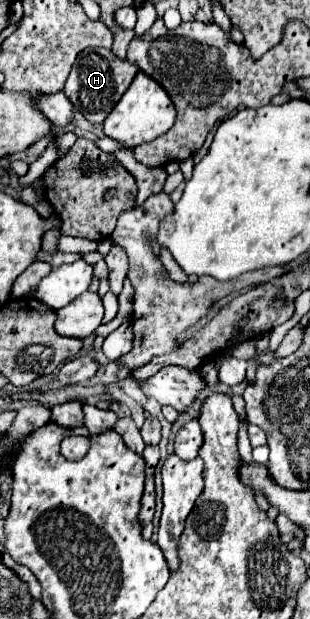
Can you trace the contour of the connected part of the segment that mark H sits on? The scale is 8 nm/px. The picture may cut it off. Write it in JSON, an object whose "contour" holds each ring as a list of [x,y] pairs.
{"contour":[[[86,48],[84,52],[78,54],[76,64],[72,66],[72,72],[62,92],[74,104],[74,108],[86,116],[86,120],[94,124],[102,124],[106,116],[112,112],[112,108],[118,104],[122,94],[132,84],[136,72],[138,72],[136,64],[128,60],[120,60],[108,48]]]}

